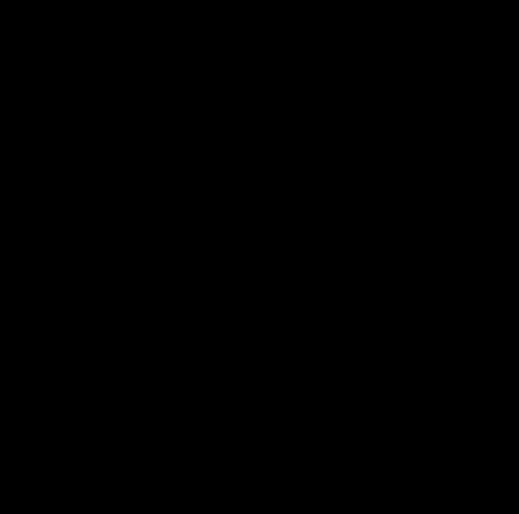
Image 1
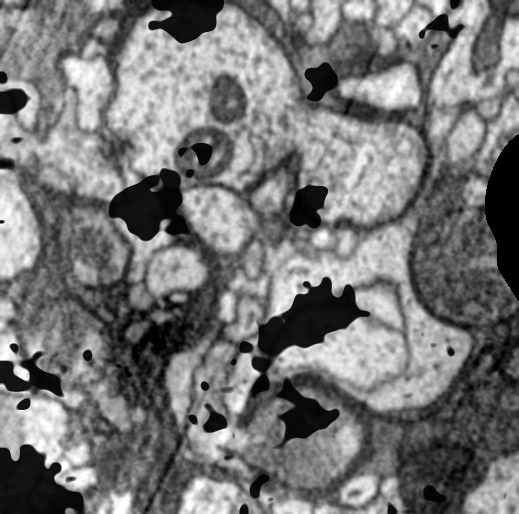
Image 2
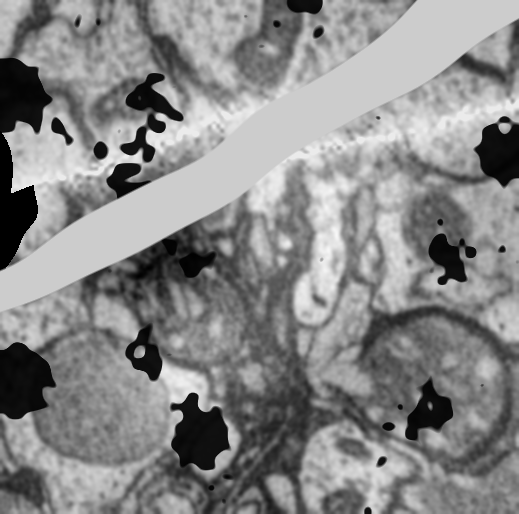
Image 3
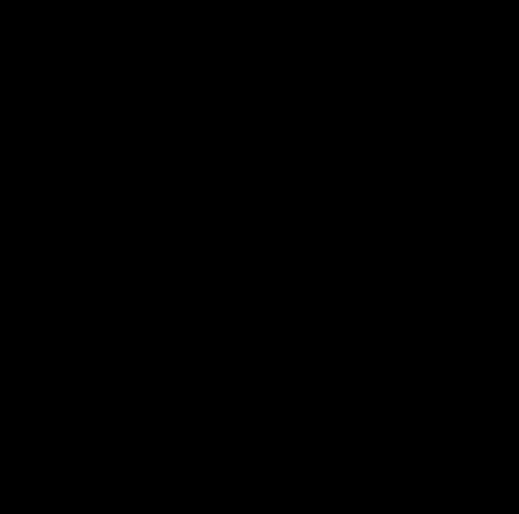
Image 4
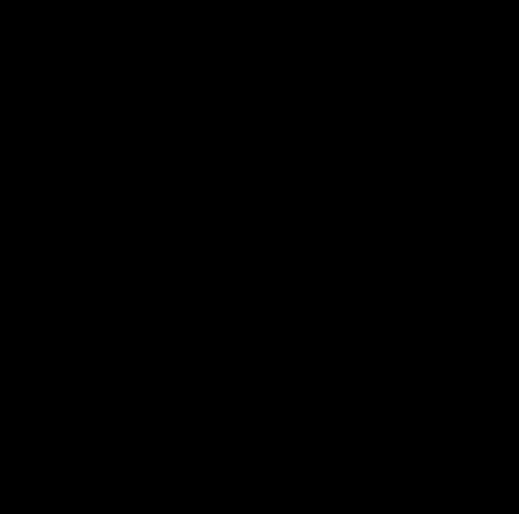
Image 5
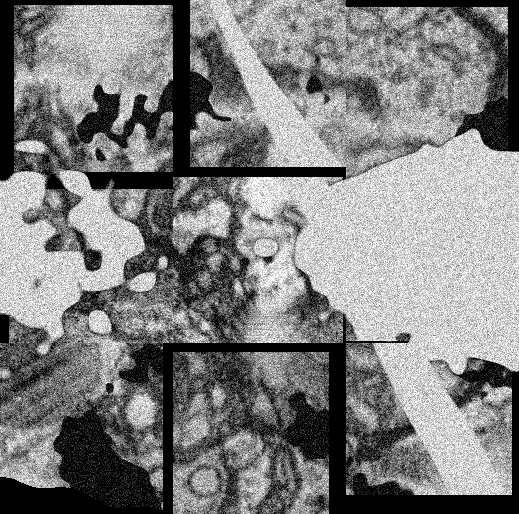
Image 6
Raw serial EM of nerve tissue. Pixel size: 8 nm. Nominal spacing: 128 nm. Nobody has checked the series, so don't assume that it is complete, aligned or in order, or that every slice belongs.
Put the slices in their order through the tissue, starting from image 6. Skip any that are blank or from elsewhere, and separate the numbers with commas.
6, 3, 2

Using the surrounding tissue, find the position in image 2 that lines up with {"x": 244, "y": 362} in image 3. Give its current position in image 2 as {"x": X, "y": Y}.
{"x": 117, "y": 395}

